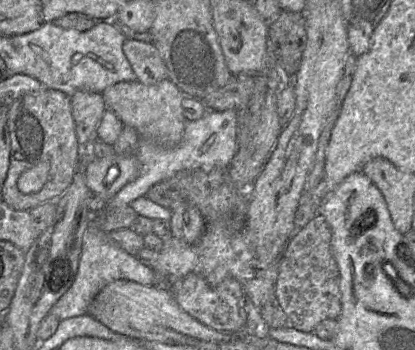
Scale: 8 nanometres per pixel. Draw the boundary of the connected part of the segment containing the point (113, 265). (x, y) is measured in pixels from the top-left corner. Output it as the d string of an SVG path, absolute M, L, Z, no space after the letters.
M90 224L83 238L82 254L79 269L71 288L56 302L49 313L60 321L79 317L88 313L89 306L99 291L114 280L127 280L141 285L158 284L152 268L144 264L136 256L120 248L109 237L109 233L96 225Z

